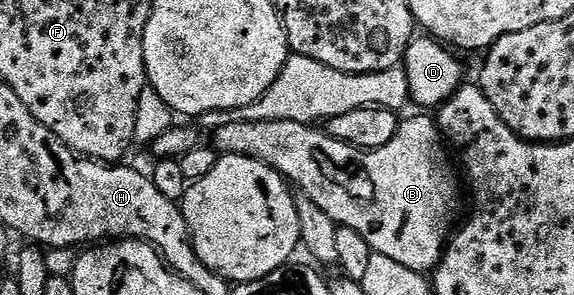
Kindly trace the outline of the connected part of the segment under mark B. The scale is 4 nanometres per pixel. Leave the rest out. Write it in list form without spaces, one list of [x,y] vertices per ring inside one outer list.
[[[418,114],[422,115],[414,115],[411,119],[403,118],[399,122],[396,137],[392,137],[388,145],[373,149],[342,143],[325,130],[314,131],[318,129],[309,123],[244,121],[240,118],[235,118],[234,123],[226,123],[223,127],[216,128],[212,143],[219,152],[243,155],[268,164],[295,188],[298,186],[299,192],[312,197],[312,201],[316,201],[316,205],[320,205],[320,209],[324,209],[324,213],[328,213],[328,217],[332,217],[332,221],[338,226],[356,229],[356,233],[360,233],[360,237],[368,241],[375,255],[392,257],[392,261],[400,261],[400,265],[408,269],[430,273],[442,260],[442,254],[446,252],[447,242],[455,226],[454,214],[458,211],[460,175],[456,167],[454,172],[454,167],[450,164],[451,152],[444,146],[437,122],[431,116],[430,119],[426,116],[429,114]]]

